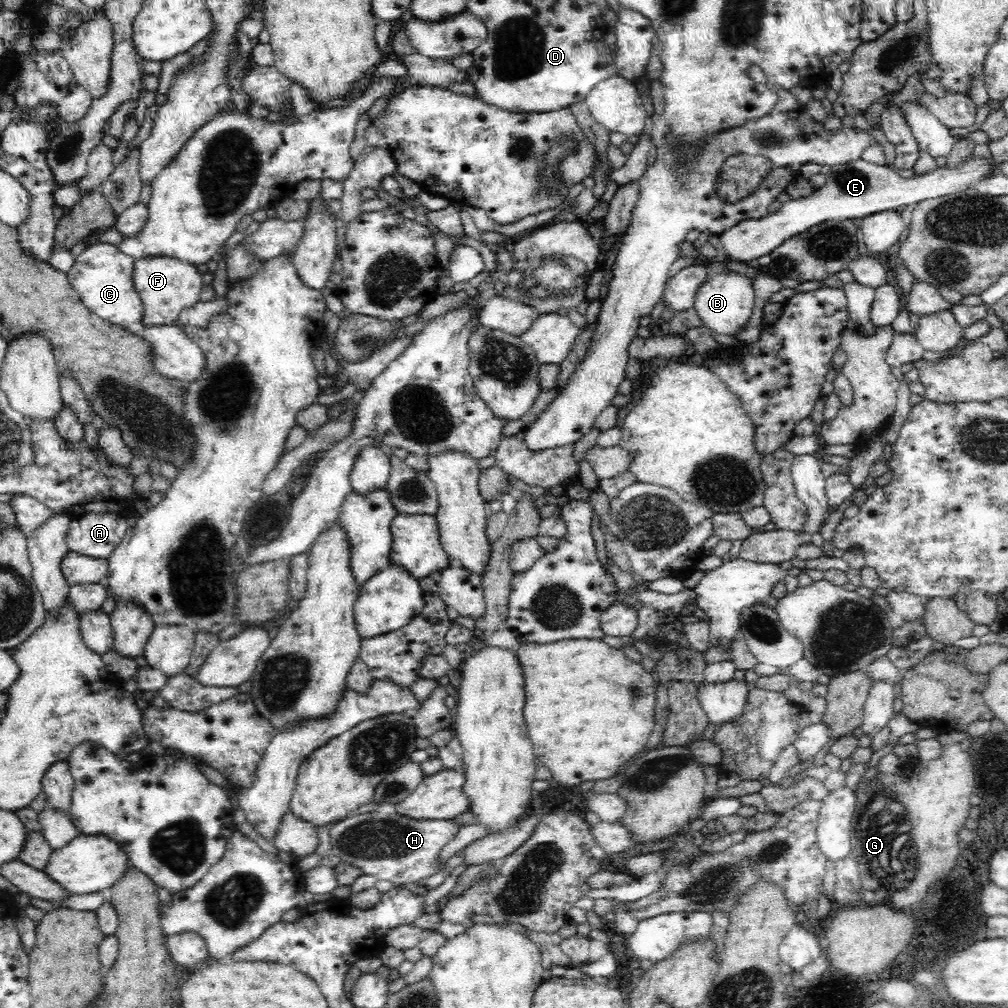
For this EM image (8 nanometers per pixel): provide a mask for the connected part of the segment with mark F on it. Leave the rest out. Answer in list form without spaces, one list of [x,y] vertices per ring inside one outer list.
[[[150,256],[150,258],[135,259],[133,283],[143,302],[143,326],[170,326],[179,319],[180,312],[200,301],[202,292],[202,274],[196,264],[182,262],[177,258],[167,256]]]

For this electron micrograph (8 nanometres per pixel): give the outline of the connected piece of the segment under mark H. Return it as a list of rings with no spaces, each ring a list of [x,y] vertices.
[[[366,812],[366,814],[351,814],[347,818],[340,820],[330,828],[331,852],[340,857],[340,860],[358,867],[363,874],[376,877],[377,880],[388,880],[394,886],[410,882],[421,883],[424,878],[430,878],[444,870],[446,863],[440,863],[440,850],[458,834],[460,824],[456,824],[452,819],[448,820],[415,820],[405,818],[397,812]]]

